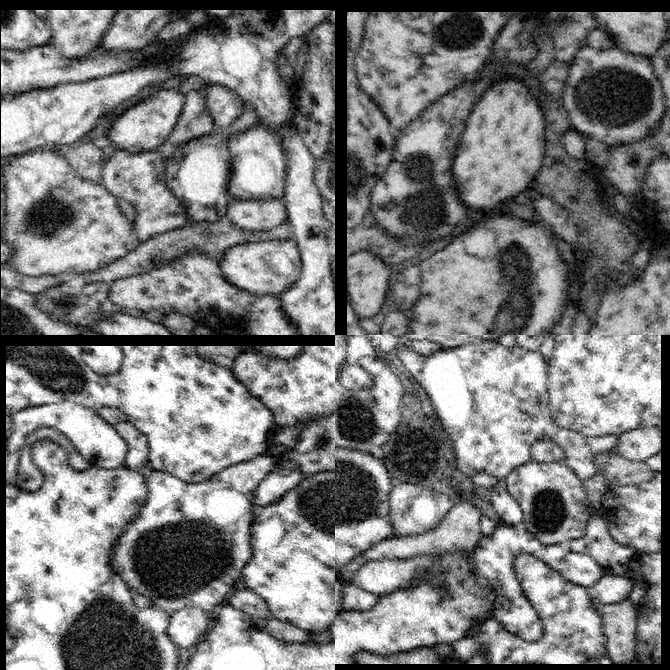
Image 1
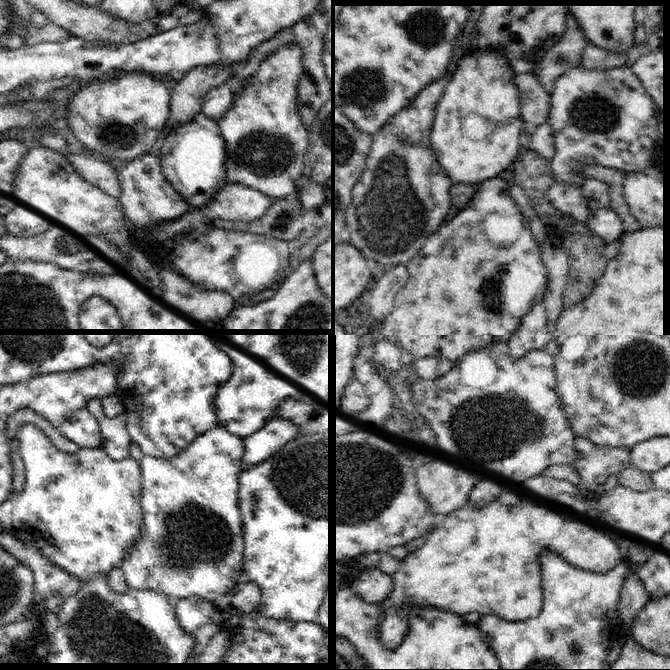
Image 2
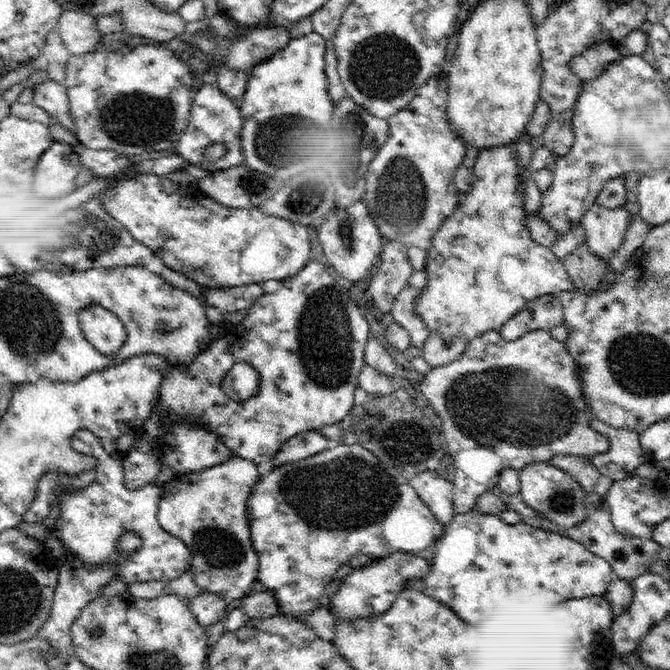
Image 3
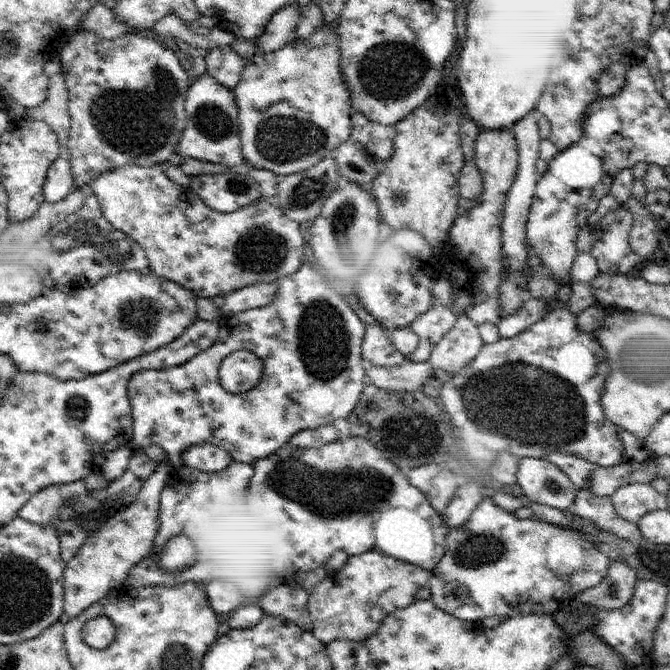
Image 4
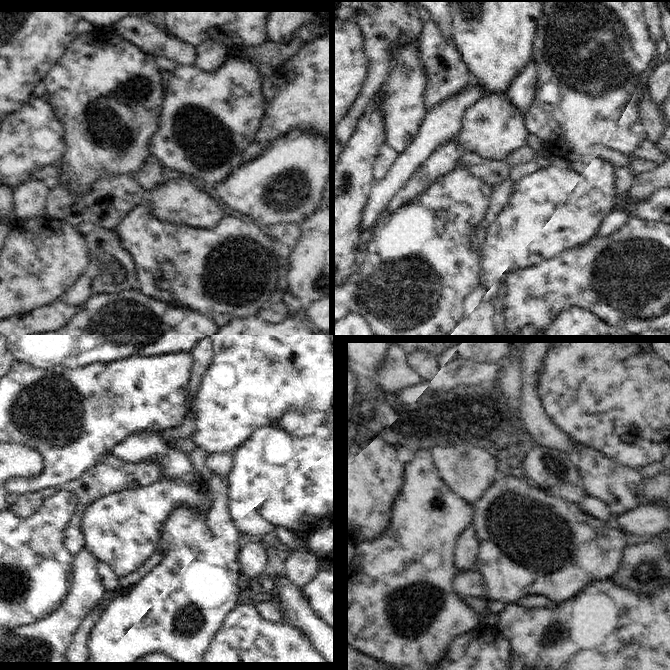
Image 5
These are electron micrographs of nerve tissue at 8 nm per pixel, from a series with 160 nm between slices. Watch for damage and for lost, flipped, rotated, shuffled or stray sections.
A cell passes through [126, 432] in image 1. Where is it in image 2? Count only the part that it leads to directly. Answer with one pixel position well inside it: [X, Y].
[116, 440]

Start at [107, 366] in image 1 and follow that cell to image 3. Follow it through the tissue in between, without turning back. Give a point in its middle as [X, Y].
[103, 327]

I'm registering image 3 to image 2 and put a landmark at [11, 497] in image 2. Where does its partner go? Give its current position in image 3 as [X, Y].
[21, 514]

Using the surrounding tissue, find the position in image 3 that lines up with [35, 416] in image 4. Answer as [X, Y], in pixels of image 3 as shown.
[36, 416]

